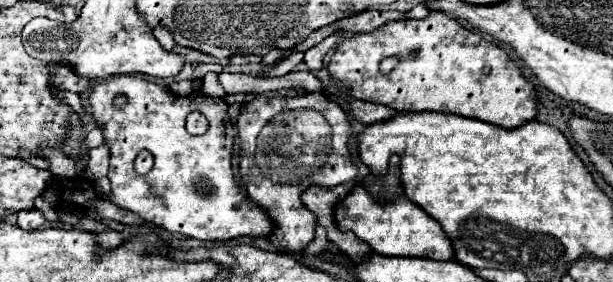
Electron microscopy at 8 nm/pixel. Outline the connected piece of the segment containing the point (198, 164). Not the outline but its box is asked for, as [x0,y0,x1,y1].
[88,75,276,241]

